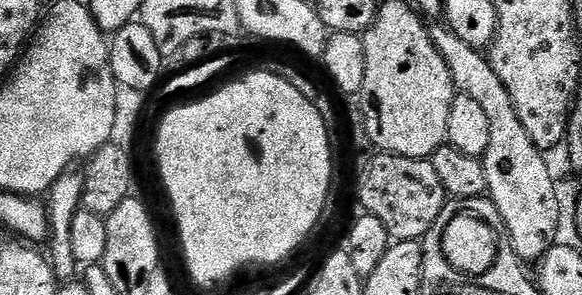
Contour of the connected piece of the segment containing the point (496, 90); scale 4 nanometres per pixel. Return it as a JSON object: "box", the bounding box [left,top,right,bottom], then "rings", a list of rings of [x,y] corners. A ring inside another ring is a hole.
{"box":[430,25,560,264],"rings":[[[436,25],[430,30],[432,43],[434,48],[438,48],[442,60],[446,60],[446,68],[450,68],[450,76],[456,83],[457,91],[476,101],[490,124],[490,144],[486,144],[486,152],[482,159],[487,197],[500,213],[500,219],[504,221],[504,228],[508,232],[509,240],[512,241],[512,250],[517,258],[524,264],[535,263],[549,246],[553,245],[555,238],[552,237],[560,226],[560,198],[556,195],[556,182],[552,179],[547,164],[544,163],[545,155],[536,147],[534,140],[526,136],[526,128],[522,128],[522,120],[518,120],[518,112],[514,112],[514,100],[510,100],[510,92],[506,92],[506,84],[498,80],[498,72],[494,72],[487,57],[477,47],[466,44],[466,40],[458,37],[453,30],[448,29],[447,25]]]}

